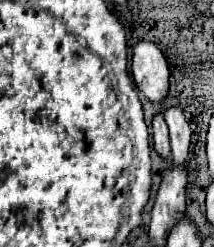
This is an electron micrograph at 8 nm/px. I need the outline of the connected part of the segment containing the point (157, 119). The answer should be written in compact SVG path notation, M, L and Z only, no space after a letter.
M157 112L151 120L153 126L153 142L155 142L155 152L161 154L163 158L169 156L169 132L167 132L167 124L161 112Z

